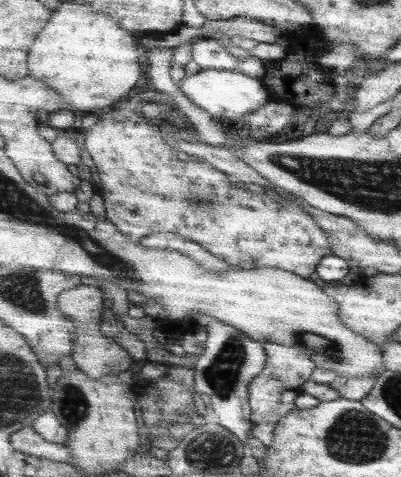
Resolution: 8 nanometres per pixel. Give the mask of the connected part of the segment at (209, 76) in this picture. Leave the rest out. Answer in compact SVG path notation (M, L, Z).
M205 69L205 71L197 71L195 75L185 75L179 81L179 89L203 111L209 111L213 117L217 117L219 121L227 121L229 125L231 123L241 125L239 119L243 119L245 115L253 115L255 111L269 105L271 101L267 99L263 83L259 79L247 77L239 71L227 71L227 69Z

